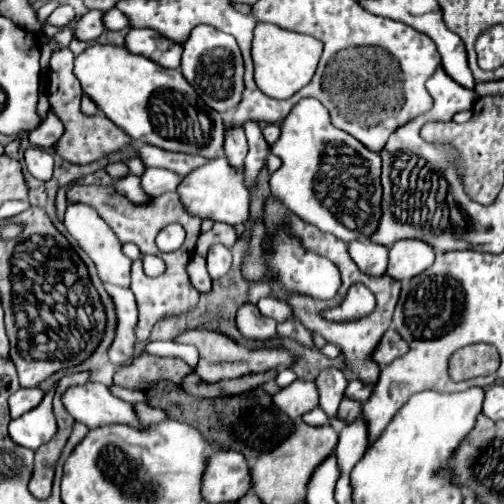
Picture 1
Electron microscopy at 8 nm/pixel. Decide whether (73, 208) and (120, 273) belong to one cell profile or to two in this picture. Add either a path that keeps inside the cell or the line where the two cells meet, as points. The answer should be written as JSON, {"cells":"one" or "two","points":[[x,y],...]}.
{"cells":"one","points":[[104,258]]}

